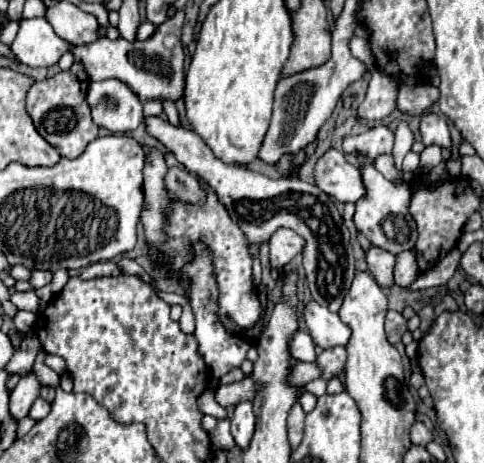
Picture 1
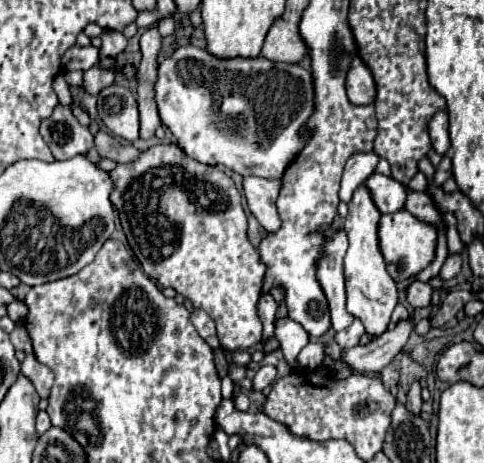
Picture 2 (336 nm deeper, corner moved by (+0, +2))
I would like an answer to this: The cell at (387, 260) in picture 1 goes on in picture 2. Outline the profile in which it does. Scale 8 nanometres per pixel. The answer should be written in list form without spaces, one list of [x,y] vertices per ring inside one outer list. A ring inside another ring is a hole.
[[[413,281],[413,283],[407,287],[407,301],[409,301],[409,305],[413,305],[415,309],[429,307],[429,305],[431,305],[431,293],[433,293],[433,287],[431,287],[429,283]]]

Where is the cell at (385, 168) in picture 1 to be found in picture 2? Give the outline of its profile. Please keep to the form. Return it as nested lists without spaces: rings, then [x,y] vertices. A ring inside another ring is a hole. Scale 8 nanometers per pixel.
[[[407,191],[407,203],[405,203],[405,209],[415,215],[419,221],[435,227],[435,229],[447,229],[447,223],[443,219],[443,215],[435,209],[435,205],[431,203],[431,197],[423,191],[423,193],[417,193],[417,191]]]

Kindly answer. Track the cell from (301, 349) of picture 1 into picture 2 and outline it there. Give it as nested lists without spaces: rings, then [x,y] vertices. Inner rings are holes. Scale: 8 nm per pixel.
[[[263,365],[259,367],[259,371],[255,373],[253,377],[253,391],[263,391],[267,385],[271,385],[275,381],[275,375],[277,375],[277,369],[273,365]]]

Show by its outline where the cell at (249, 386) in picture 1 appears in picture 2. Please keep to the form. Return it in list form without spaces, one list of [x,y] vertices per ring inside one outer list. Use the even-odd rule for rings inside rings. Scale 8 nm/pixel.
[[[401,321],[391,331],[379,335],[377,343],[357,345],[345,351],[343,361],[361,373],[381,373],[393,357],[403,349],[413,331],[413,321]]]

